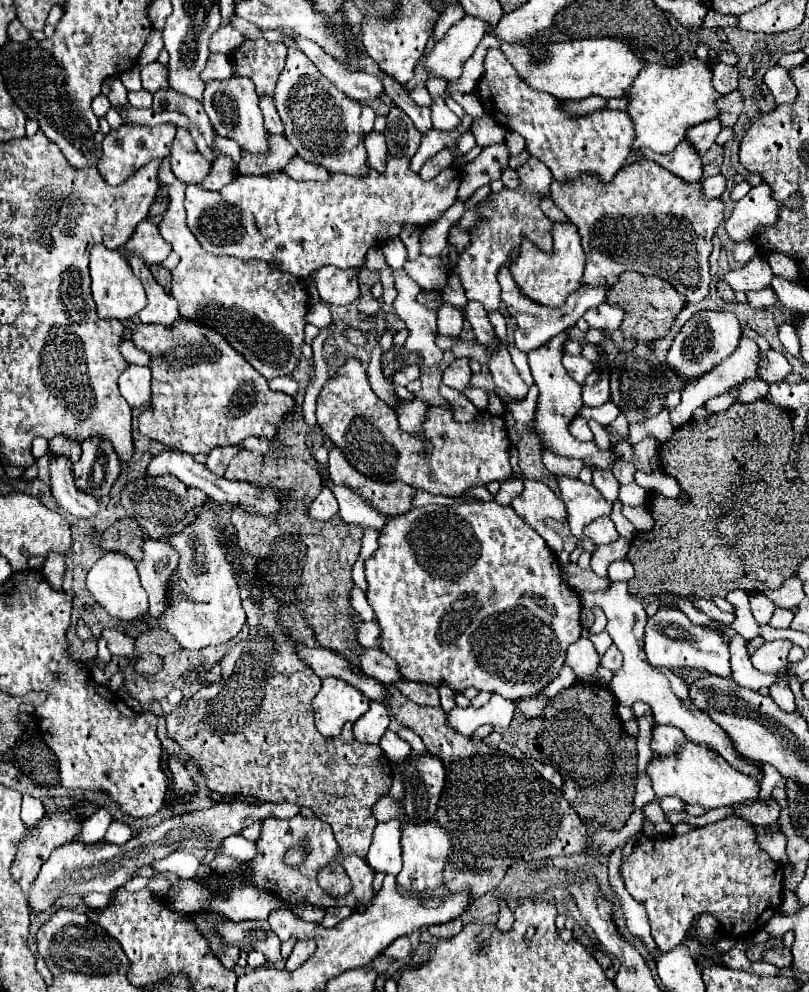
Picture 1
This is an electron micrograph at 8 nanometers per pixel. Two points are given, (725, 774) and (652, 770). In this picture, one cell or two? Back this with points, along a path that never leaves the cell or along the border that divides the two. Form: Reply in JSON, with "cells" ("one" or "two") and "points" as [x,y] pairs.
{"cells":"one","points":[[713,783]]}

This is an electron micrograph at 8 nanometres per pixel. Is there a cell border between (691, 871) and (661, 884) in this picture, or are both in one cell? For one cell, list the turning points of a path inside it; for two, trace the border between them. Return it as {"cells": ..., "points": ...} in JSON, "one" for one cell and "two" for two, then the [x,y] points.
{"cells":"one","points":[[675,877]]}

